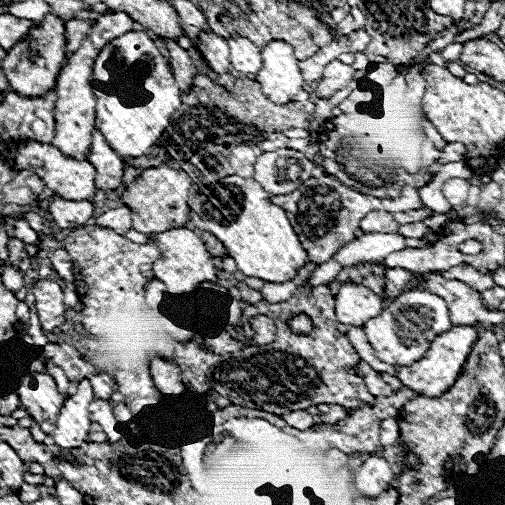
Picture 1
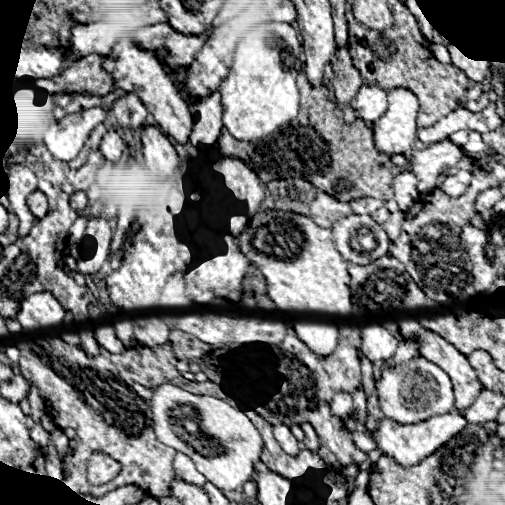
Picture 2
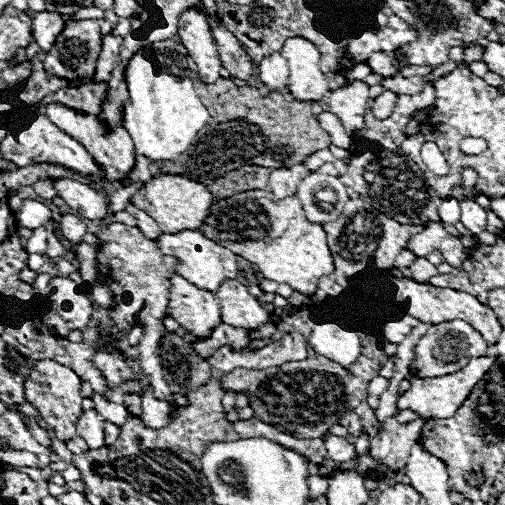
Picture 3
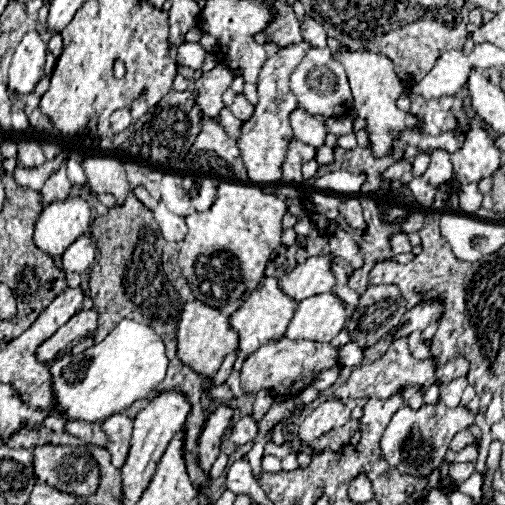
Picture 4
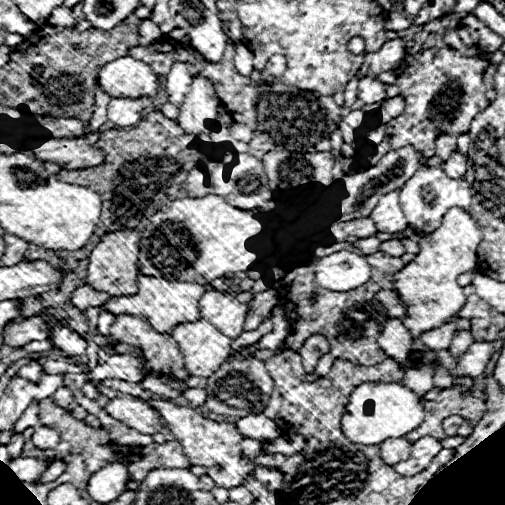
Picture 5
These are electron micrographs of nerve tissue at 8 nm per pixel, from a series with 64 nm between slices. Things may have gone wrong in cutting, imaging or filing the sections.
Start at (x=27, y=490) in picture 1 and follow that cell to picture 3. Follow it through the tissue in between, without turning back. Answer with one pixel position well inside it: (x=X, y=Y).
(x=75, y=501)

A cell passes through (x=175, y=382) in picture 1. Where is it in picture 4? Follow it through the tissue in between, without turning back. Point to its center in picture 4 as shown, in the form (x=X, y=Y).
(x=381, y=307)

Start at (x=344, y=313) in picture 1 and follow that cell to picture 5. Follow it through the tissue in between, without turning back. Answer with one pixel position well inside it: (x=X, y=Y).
(x=387, y=214)

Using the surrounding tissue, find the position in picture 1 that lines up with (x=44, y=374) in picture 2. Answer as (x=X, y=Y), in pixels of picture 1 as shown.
(x=77, y=479)

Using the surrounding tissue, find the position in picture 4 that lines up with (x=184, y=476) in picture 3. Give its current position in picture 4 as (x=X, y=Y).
(x=488, y=276)

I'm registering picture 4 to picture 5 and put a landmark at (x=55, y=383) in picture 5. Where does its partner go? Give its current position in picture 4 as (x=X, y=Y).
(x=258, y=468)

